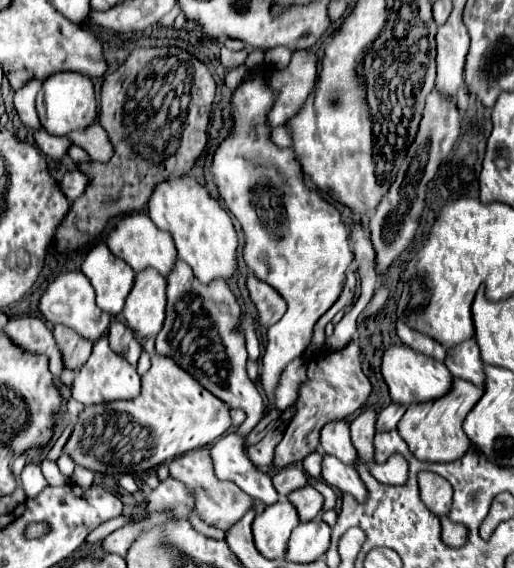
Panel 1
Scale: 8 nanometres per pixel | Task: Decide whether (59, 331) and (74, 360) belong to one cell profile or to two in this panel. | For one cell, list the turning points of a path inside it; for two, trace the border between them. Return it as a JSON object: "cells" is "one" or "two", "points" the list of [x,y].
{"cells":"one","points":[[65,347]]}

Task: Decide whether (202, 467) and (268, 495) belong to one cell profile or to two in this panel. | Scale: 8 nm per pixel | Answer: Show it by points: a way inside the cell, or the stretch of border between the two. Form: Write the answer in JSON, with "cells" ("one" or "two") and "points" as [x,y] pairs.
{"cells":"two","points":[[210,446],[210,456],[213,462],[215,477],[220,480],[232,481],[237,487],[240,487],[247,493],[249,497],[259,500],[264,506]]}

